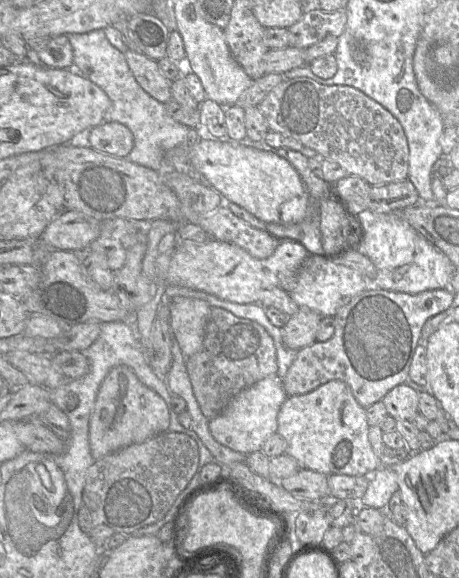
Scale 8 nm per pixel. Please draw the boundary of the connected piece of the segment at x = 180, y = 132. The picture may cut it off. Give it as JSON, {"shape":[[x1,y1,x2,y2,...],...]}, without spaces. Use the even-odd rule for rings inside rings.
{"shape":[[103,29,82,34,65,35,73,48,73,66,91,82,100,87,111,100,107,119,128,127,134,136,134,147,125,158,130,162,158,171,165,153,183,143,189,127,175,121,163,103,151,97,136,81,126,58,107,39]]}

